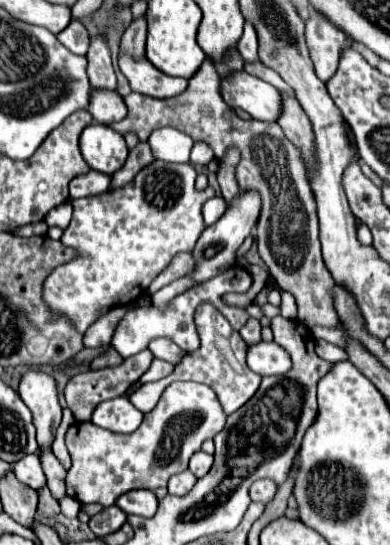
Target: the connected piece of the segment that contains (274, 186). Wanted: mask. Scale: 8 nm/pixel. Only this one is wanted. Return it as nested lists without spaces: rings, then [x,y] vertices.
[[[205,60],[201,70],[189,80],[189,86],[183,94],[167,100],[155,100],[131,92],[125,96],[125,104],[129,108],[129,114],[123,120],[111,124],[111,128],[123,136],[127,132],[133,132],[139,136],[139,140],[147,140],[153,130],[171,126],[191,136],[193,142],[205,142],[211,146],[217,162],[223,162],[229,148],[239,148],[241,160],[239,166],[235,166],[235,180],[243,192],[255,190],[261,196],[261,214],[257,220],[257,248],[261,260],[267,264],[271,276],[277,282],[277,288],[287,290],[295,296],[299,322],[303,322],[307,328],[315,324],[335,328],[339,322],[333,298],[335,280],[321,258],[315,198],[307,180],[301,150],[283,138],[279,124],[241,120],[235,110],[221,98],[219,72],[209,60]]]

